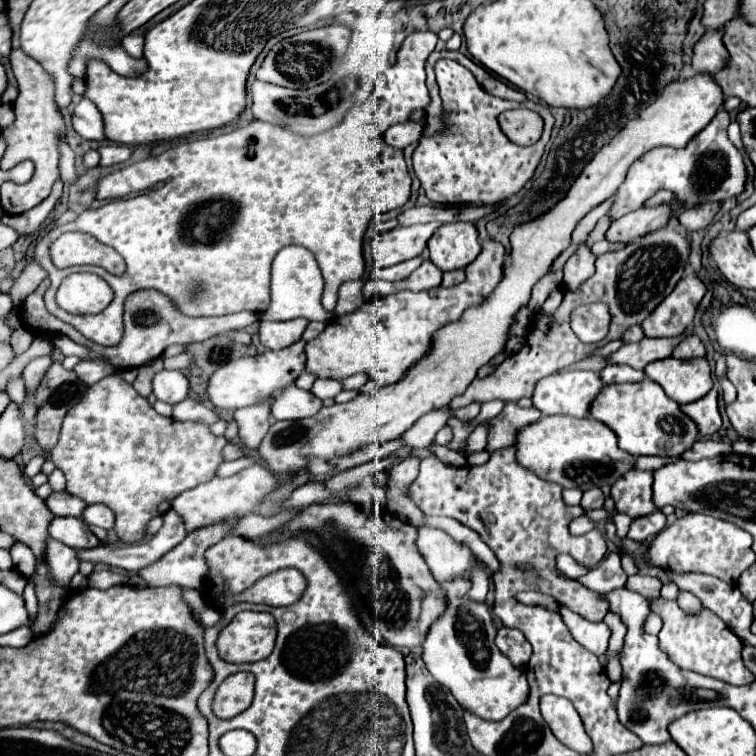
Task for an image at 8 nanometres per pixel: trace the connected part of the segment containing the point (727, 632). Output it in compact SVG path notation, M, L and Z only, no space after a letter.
M662 595L656 599L648 599L648 605L650 605L650 611L660 615L664 621L664 627L658 635L660 647L682 669L690 669L690 671L726 681L730 685L754 683L754 675L746 669L742 661L742 645L740 645L742 641L716 613L710 613L710 609L706 607L702 607L700 613L686 613L676 601L664 599Z

